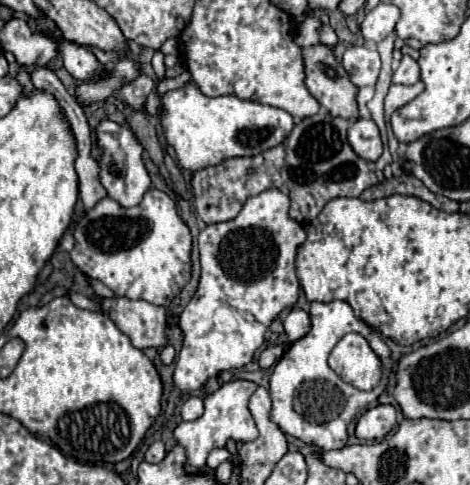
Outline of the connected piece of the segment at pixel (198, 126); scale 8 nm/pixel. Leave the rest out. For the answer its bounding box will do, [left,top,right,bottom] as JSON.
[160,81,294,171]

